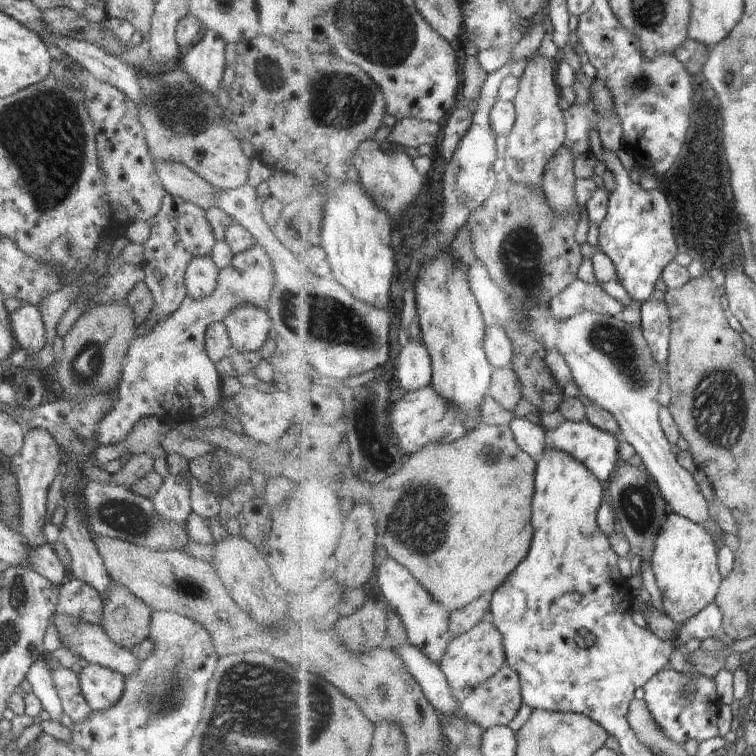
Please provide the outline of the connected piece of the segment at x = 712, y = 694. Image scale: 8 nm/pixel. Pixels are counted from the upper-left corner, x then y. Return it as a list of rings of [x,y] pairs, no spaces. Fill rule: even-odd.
[[[670,668],[656,675],[643,688],[646,692],[643,699],[649,703],[658,726],[674,742],[685,743],[695,738],[701,743],[707,739],[720,737],[718,722],[720,722],[722,702],[720,701],[720,694],[718,694],[714,678],[704,676],[704,674],[680,673]],[[690,684],[697,689],[690,692],[694,696],[690,695],[684,698],[682,690]]]

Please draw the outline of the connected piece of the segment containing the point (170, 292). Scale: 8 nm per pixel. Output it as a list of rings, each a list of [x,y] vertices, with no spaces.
[[[168,193],[168,196],[162,200],[162,208],[158,210],[158,214],[152,220],[148,220],[148,223],[151,229],[149,230],[150,238],[143,246],[143,268],[145,269],[143,282],[148,286],[154,304],[146,322],[142,322],[135,328],[135,336],[146,334],[152,326],[158,324],[160,318],[166,318],[180,308],[180,304],[188,296],[186,284],[184,284],[188,264],[196,258],[210,256],[216,241],[212,234],[212,228],[206,220],[205,210],[178,195]]]

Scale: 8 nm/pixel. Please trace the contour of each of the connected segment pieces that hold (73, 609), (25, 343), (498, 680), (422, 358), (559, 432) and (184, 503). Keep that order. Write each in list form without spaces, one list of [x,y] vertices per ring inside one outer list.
[[[72,575],[59,586],[56,612],[62,616],[72,616],[88,624],[100,625],[103,602],[100,594],[87,582]]]
[[[23,304],[15,312],[9,313],[10,328],[14,335],[14,340],[17,347],[24,348],[28,355],[40,351],[45,342],[45,326],[39,308],[37,306],[30,306],[30,304]]]
[[[507,664],[461,704],[461,715],[487,731],[510,724],[524,703],[521,676]]]
[[[410,340],[403,347],[397,361],[396,380],[407,392],[433,384],[433,358],[422,340]]]
[[[587,418],[582,421],[566,421],[560,428],[547,431],[547,448],[560,450],[560,452],[572,454],[580,459],[604,484],[609,484],[616,469],[622,462],[620,457],[620,444],[623,441],[618,434],[612,434],[610,430],[602,430]]]
[[[169,475],[162,486],[149,498],[156,514],[166,522],[185,524],[193,512],[190,506],[190,483],[183,475]]]

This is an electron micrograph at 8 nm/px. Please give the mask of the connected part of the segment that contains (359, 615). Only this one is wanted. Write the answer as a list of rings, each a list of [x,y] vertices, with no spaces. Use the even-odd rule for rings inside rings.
[[[369,599],[368,602],[356,614],[344,617],[338,615],[336,618],[336,627],[342,640],[346,642],[346,646],[355,652],[372,653],[378,646],[385,644],[386,636],[388,636],[388,612],[392,608],[383,599]]]

